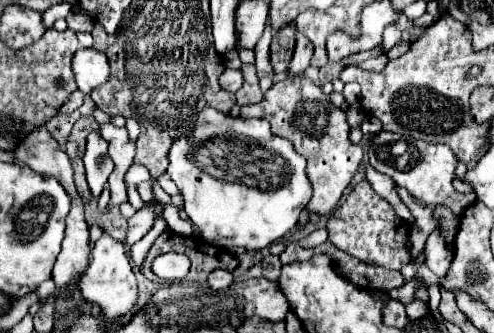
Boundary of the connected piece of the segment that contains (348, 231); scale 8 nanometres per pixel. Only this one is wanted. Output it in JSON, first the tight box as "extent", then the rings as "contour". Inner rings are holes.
{"extent":[327,180,411,270],"contour":[[[367,180],[359,182],[343,202],[331,214],[327,222],[329,242],[333,242],[339,250],[351,254],[353,258],[369,264],[369,266],[383,266],[391,270],[401,270],[405,264],[411,262],[411,256],[405,248],[409,226],[395,214],[391,204],[381,198]]]}

